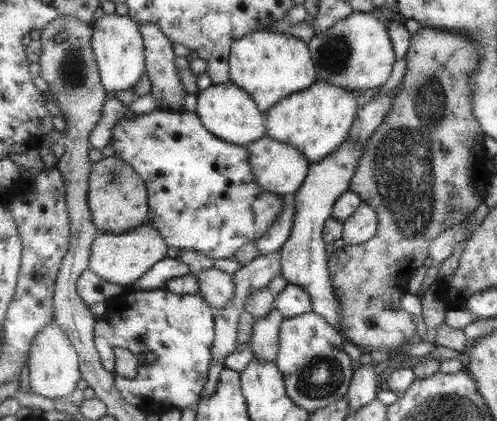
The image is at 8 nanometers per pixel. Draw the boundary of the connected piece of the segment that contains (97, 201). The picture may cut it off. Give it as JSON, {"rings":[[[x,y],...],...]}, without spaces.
{"rings":[[[116,155],[104,158],[92,167],[88,201],[99,232],[125,234],[148,223],[151,207],[145,180],[133,166]]]}

